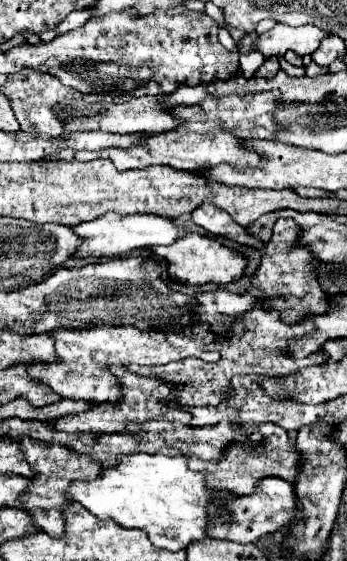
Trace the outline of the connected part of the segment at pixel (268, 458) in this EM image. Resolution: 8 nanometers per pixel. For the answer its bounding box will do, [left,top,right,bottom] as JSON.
[188,424,302,494]

